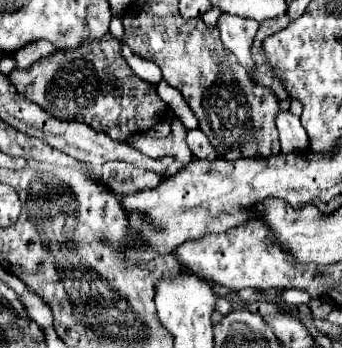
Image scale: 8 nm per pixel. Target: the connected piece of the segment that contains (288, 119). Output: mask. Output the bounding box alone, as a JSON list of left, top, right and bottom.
[277,111,309,151]

